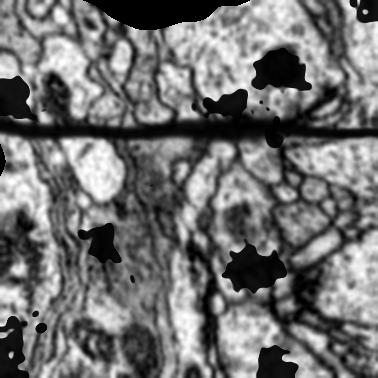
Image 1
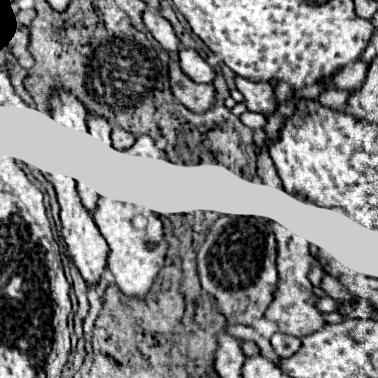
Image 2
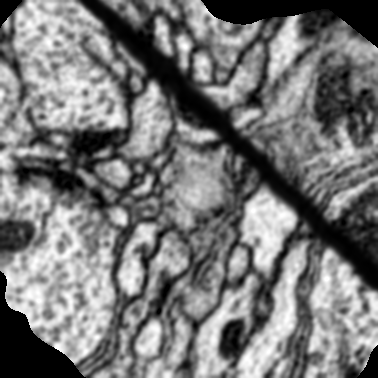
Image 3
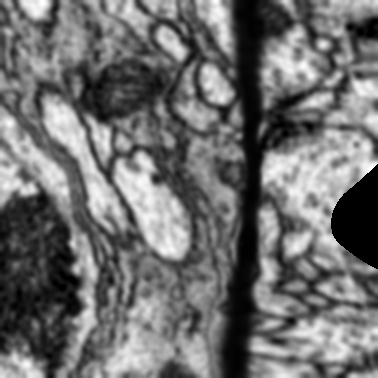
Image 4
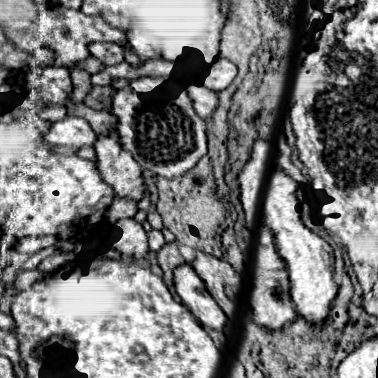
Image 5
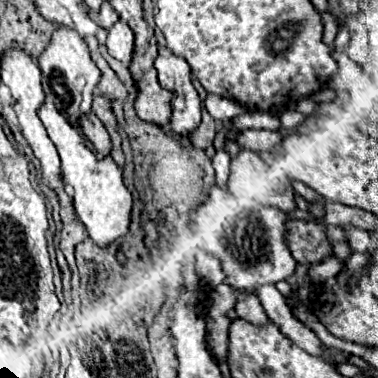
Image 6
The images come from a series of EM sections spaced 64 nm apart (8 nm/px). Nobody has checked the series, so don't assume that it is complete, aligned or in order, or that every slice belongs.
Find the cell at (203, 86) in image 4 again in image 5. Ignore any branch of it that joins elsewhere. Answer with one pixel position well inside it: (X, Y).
(192, 291)

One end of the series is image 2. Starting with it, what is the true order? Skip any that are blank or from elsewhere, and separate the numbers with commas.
2, 4, 5, 3, 6, 1

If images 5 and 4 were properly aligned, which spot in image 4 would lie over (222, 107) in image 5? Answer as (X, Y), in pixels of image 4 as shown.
(221, 283)

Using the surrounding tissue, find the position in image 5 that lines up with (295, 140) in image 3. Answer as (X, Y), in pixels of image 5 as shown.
(276, 71)

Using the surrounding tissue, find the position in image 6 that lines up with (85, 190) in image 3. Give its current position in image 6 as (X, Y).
(259, 109)

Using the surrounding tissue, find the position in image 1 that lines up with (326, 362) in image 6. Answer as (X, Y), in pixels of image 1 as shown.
(318, 345)

